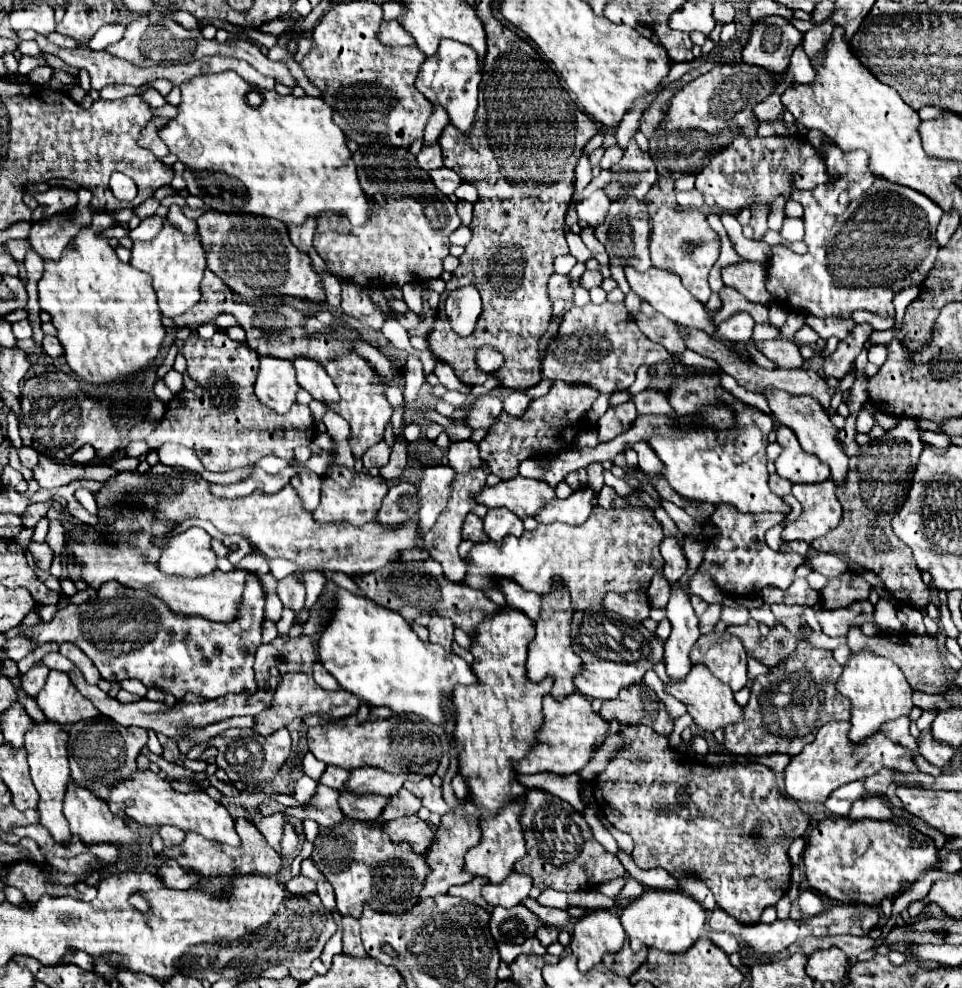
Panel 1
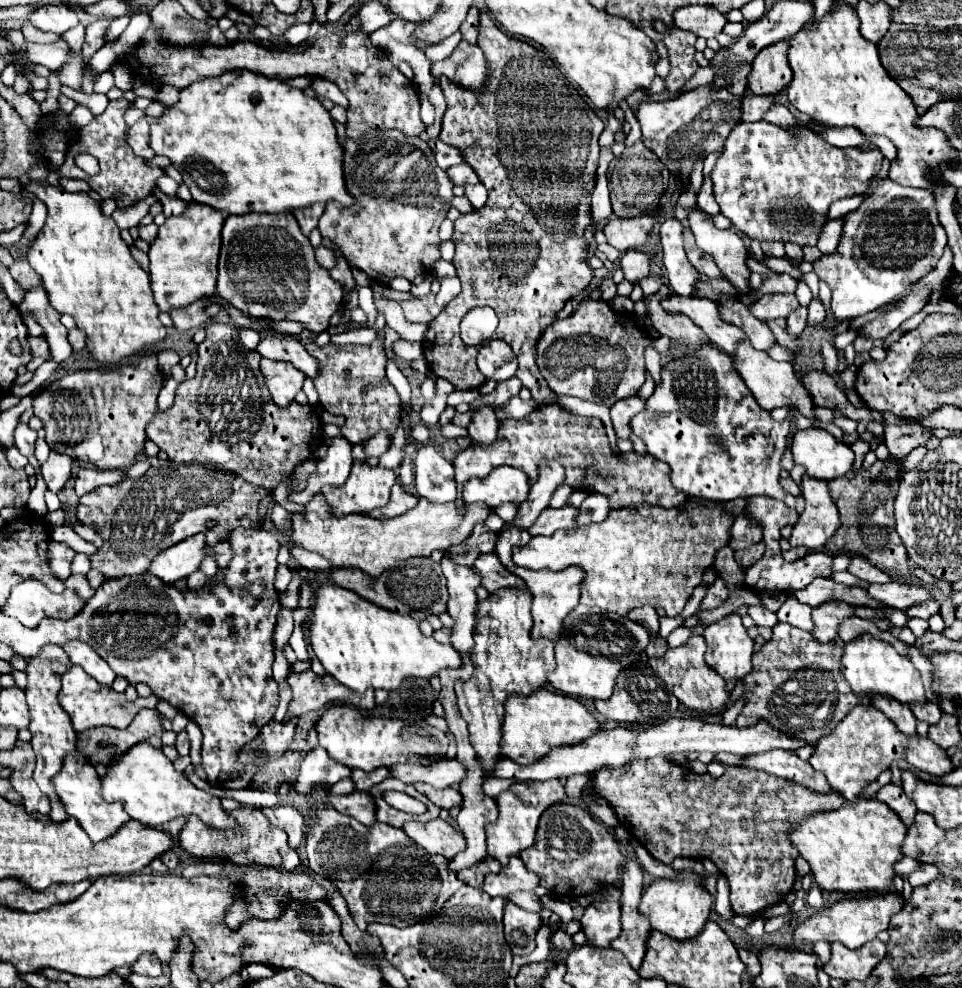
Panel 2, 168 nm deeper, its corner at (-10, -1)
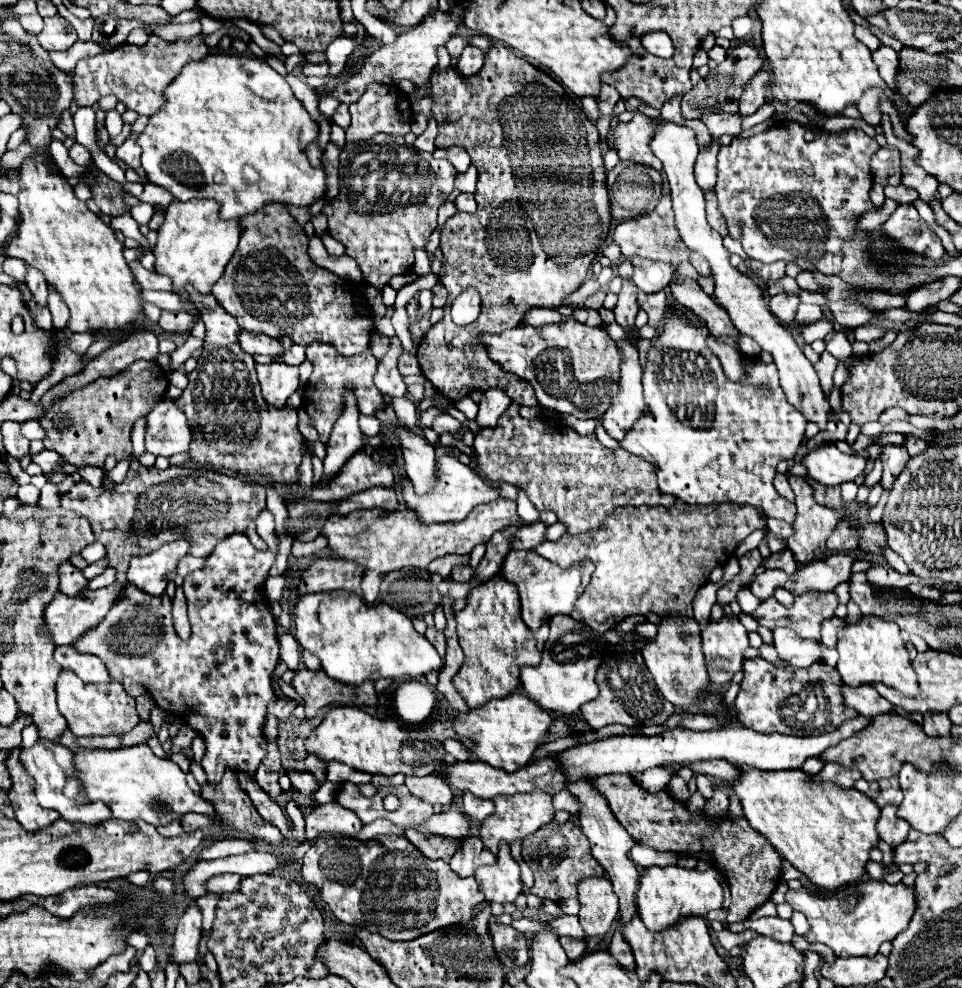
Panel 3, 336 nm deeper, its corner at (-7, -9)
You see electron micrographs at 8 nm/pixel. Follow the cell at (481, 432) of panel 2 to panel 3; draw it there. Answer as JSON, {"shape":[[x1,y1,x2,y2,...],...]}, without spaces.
{"shape":[[489,388,487,392,483,392,475,422,479,424,479,428,495,428,493,424,497,424,499,416,509,408,509,404,511,400,501,388]]}

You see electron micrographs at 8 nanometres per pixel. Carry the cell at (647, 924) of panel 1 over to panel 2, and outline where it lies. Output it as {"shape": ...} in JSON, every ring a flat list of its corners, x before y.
{"shape":[[680,870,676,878,656,878,650,882,646,888,642,900,640,900,640,912,648,916,652,928,676,938,676,940,686,940,696,936,704,924,710,918,710,908,712,908,714,898,706,890,704,878,696,872,690,870]]}

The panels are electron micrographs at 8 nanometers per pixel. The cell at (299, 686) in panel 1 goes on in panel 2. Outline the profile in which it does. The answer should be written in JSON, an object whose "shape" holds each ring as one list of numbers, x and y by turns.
{"shape":[[312,670,300,674,288,674,288,684,292,688,292,702,288,706,290,716,302,716,312,710,322,710,328,702,340,702,358,710,374,708,374,692,348,692,342,684,336,684,332,676,316,676]]}

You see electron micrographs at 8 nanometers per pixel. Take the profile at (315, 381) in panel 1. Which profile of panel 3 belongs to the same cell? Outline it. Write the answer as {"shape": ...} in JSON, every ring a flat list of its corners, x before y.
{"shape":[[239,332,239,340,241,340,241,348,249,354,267,354,271,358,279,358,285,350,283,344,277,338,265,336,265,334,253,334,253,332]]}

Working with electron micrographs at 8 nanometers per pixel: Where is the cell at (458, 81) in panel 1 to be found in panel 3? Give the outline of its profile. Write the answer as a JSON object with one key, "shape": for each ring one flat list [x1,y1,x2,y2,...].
{"shape":[[467,46,465,52,459,56,459,62,455,64,455,70,461,74,461,76,473,76,479,72,483,64,483,52,475,46]]}

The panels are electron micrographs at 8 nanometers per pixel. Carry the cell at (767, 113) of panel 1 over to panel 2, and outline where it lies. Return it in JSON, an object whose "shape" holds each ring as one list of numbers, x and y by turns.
{"shape":[[746,92,746,96,742,98,740,122,758,122,758,120,762,120,764,112,772,104,774,104,774,96,750,96,750,92]]}

